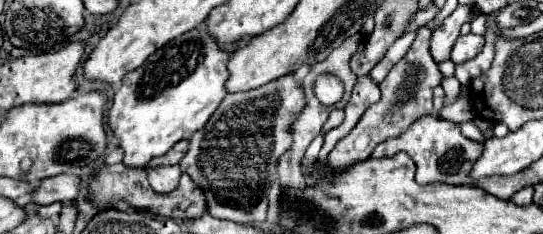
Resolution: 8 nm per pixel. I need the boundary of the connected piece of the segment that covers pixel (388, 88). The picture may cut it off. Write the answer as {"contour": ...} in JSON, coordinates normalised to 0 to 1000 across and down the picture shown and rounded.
{"contour":[[[777,115],[766,150],[762,184],[755,192],[751,226],[740,244],[737,269],[729,269],[715,329],[703,346],[703,415],[696,440],[681,449],[667,509],[656,526],[656,543],[619,611],[619,628],[604,662],[604,697],[611,714],[641,714],[656,688],[670,688],[681,671],[689,628],[703,611],[715,585],[729,585],[744,568],[759,517],[773,509],[777,491],[799,483],[796,457],[796,380],[810,363],[814,321],[807,303],[807,278],[796,269],[796,235],[788,235],[788,150],[796,132],[788,115]]]}

